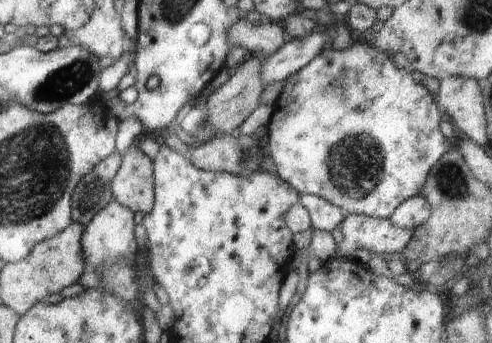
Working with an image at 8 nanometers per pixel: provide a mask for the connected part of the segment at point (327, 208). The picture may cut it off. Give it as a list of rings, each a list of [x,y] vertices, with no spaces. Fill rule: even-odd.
[[[304,194],[300,196],[299,203],[308,211],[314,230],[332,232],[345,221],[346,212],[322,197]]]

